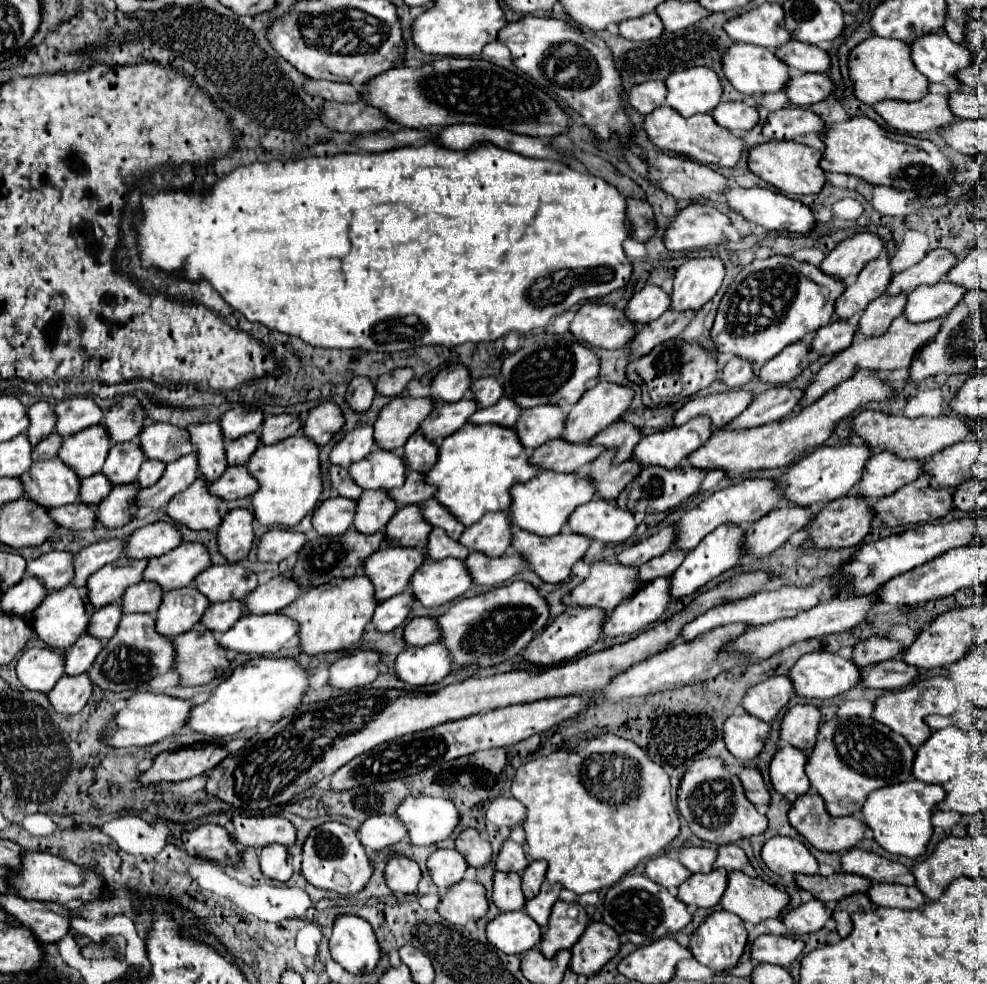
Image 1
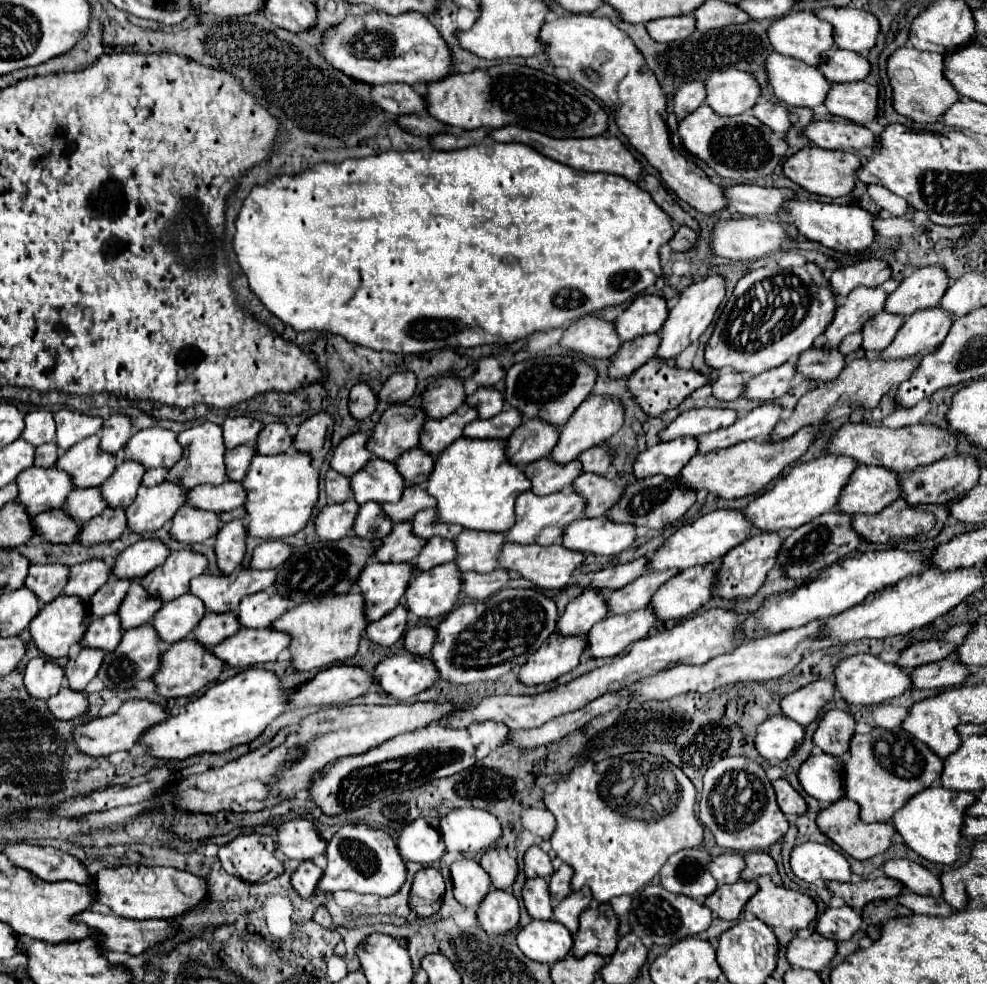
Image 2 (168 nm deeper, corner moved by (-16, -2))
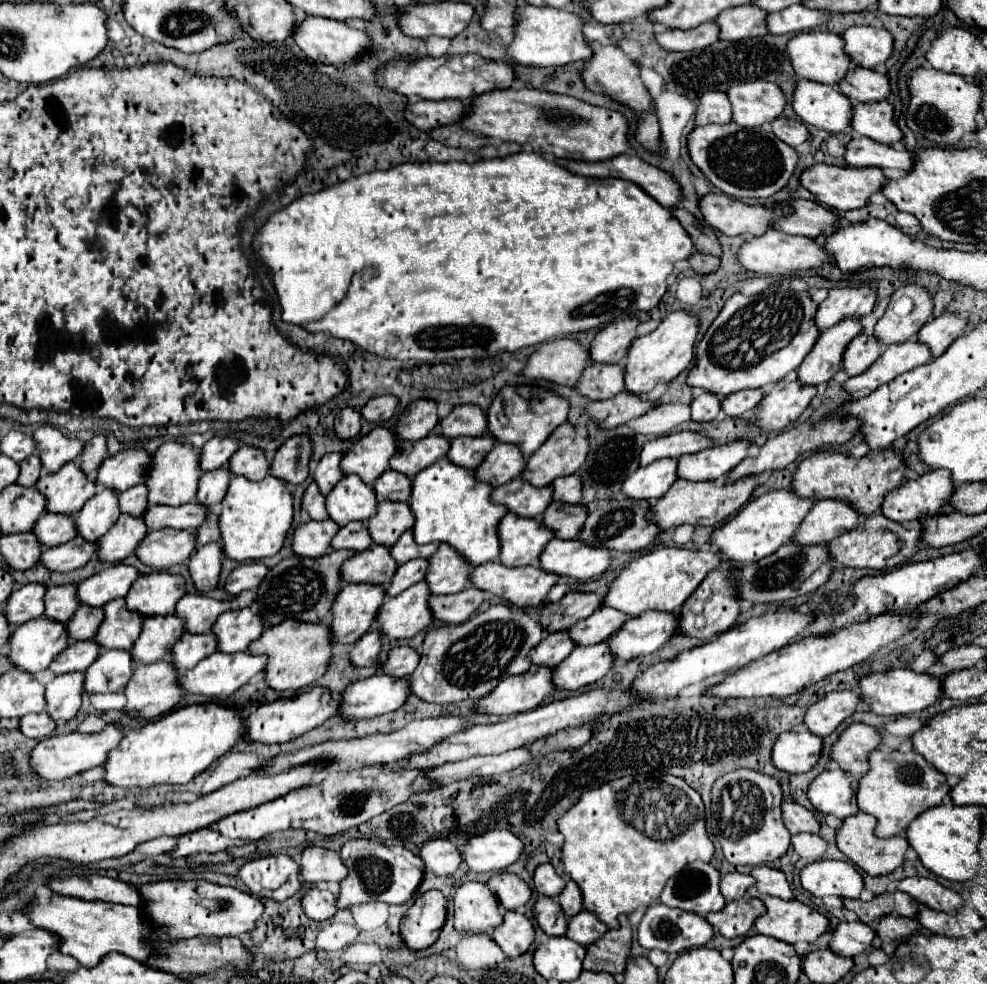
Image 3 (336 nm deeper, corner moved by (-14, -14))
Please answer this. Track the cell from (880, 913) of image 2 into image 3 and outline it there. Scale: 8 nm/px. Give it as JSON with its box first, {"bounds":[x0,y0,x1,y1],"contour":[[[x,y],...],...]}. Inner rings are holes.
{"bounds":[876,916,920,956],"contour":[[[886,916],[880,920],[876,934],[882,938],[882,950],[892,956],[902,942],[902,938],[910,938],[914,932],[918,932],[920,924],[914,918],[902,918],[902,916]]]}

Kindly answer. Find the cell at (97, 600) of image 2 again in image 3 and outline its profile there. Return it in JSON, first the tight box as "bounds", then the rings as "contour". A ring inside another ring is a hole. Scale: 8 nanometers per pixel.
{"bounds":[66,606,102,640],"contour":[[[80,606],[66,624],[68,640],[90,640],[94,630],[98,630],[98,622],[102,622],[102,608],[94,610],[90,606]]]}

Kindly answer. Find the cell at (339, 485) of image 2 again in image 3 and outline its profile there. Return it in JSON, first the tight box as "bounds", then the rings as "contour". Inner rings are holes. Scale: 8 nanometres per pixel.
{"bounds":[300,482,326,520],"contour":[[[314,482],[308,484],[308,488],[304,490],[300,508],[302,508],[312,520],[326,520],[326,504],[324,504],[324,496],[318,494],[318,486],[314,486]]]}

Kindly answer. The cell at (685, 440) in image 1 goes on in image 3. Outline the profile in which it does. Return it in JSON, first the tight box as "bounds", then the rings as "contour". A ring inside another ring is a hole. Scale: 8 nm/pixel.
{"bounds":[622,458,678,500],"contour":[[[664,458],[652,462],[650,466],[638,468],[634,474],[630,474],[624,480],[622,492],[634,500],[662,498],[662,494],[666,494],[666,490],[676,482],[676,474],[674,474],[676,464],[678,462],[674,458]]]}

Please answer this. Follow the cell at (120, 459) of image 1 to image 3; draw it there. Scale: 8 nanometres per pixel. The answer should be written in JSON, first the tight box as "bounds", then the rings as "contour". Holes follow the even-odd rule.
{"bounds":[74,490,118,542],"contour":[[[102,490],[94,494],[84,508],[80,508],[74,516],[76,536],[84,538],[86,542],[98,542],[102,534],[114,524],[118,518],[118,494],[110,494],[110,490]]]}

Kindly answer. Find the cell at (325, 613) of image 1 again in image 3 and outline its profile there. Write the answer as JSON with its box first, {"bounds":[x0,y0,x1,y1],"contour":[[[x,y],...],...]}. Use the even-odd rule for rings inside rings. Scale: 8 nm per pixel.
{"bounds":[248,620,332,692],"contour":[[[294,620],[282,622],[278,626],[264,630],[262,636],[248,646],[248,654],[268,656],[268,662],[264,666],[264,678],[268,688],[276,692],[300,690],[310,686],[318,678],[322,678],[328,668],[332,656],[330,628],[322,624],[308,624],[308,622],[294,622]]]}

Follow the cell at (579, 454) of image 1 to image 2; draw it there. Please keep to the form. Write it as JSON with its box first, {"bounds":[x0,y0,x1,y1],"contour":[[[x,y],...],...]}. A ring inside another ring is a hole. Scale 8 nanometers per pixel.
{"bounds":[524,458,582,496],"contour":[[[540,458],[536,462],[530,462],[524,472],[528,474],[528,478],[532,478],[532,492],[542,496],[568,488],[576,480],[576,476],[580,476],[582,464],[580,460],[558,464],[550,458]]]}

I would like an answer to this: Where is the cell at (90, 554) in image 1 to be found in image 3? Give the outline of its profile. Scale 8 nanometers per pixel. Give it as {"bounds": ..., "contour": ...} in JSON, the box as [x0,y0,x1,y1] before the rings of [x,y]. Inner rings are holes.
{"bounds":[44,586,80,624],"contour":[[[76,586],[46,588],[44,606],[46,606],[46,610],[44,610],[46,618],[66,624],[70,620],[70,614],[74,614],[74,610],[80,606],[80,602],[76,598]]]}

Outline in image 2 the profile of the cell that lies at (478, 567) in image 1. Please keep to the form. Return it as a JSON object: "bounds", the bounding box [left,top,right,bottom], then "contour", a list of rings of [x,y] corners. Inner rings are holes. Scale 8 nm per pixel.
{"bounds":[464,568,510,600],"contour":[[[504,568],[492,570],[490,574],[464,572],[464,594],[474,600],[484,600],[510,582],[510,572]]]}

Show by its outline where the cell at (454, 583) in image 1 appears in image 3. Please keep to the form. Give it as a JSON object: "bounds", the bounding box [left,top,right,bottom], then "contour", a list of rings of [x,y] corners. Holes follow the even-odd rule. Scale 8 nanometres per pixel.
{"bounds":[376,582,432,640],"contour":[[[418,582],[394,598],[386,598],[376,614],[378,632],[382,638],[400,640],[412,638],[432,624],[430,608],[426,608],[426,582]]]}

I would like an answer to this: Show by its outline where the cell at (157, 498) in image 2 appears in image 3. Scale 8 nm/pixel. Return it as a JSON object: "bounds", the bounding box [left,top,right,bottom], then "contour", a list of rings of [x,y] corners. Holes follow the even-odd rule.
{"bounds":[96,514,148,562],"contour":[[[122,514],[114,526],[96,542],[96,558],[102,562],[124,560],[130,552],[134,552],[134,546],[138,546],[138,540],[142,540],[144,532],[148,530],[142,526],[142,518],[126,518]]]}

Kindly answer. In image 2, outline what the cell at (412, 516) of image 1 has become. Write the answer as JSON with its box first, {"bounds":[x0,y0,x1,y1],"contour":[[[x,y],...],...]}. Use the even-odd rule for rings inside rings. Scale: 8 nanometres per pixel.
{"bounds":[376,522,428,562],"contour":[[[398,522],[392,528],[392,536],[388,536],[376,550],[376,558],[380,562],[412,562],[426,542],[428,540],[412,532],[412,522]]]}

